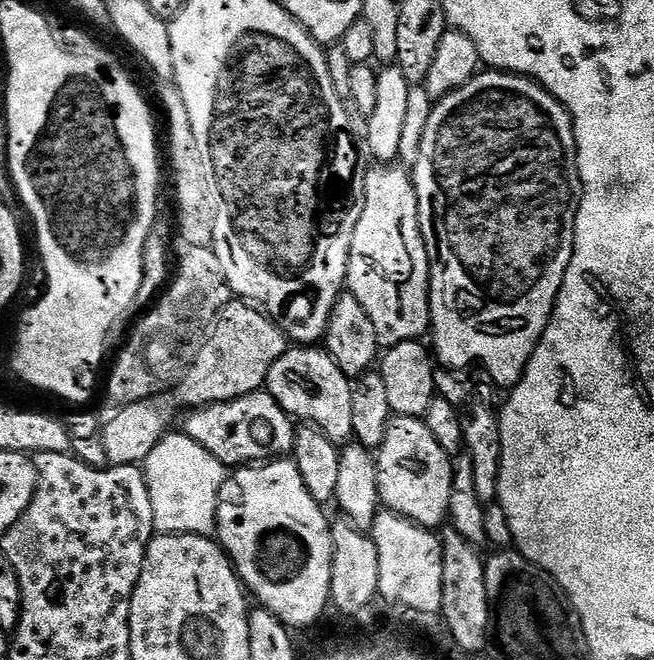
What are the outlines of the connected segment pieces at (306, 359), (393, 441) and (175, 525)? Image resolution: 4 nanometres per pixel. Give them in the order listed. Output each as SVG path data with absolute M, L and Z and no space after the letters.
M292 346L270 366L266 391L286 410L288 415L300 422L320 428L326 438L343 446L353 439L350 419L350 398L353 381L334 362L334 358L320 346Z
M393 415L375 458L378 494L385 509L429 530L439 529L449 519L454 460L446 450L442 450L442 446L438 446L423 418Z
M169 434L150 450L147 460L143 461L142 471L148 489L150 502L154 506L154 526L156 532L167 534L170 532L193 532L195 536L211 537L216 531L216 507L220 505L220 491L226 479L226 466L210 454L198 442L183 434Z

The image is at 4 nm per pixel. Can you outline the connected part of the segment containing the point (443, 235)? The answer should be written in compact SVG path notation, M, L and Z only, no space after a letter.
M481 71L473 80L466 82L466 86L433 103L430 122L426 122L426 134L422 138L422 150L418 150L418 162L411 165L410 175L418 194L418 218L422 238L428 248L428 297L432 311L430 337L432 336L435 355L441 365L453 370L467 369L467 364L477 360L484 364L485 370L492 375L492 380L498 387L511 390L524 376L526 366L546 330L552 308L556 305L556 295L560 293L566 270L570 266L570 258L574 254L574 226L584 187L580 184L580 171L576 161L576 135L572 129L572 115L535 80L517 76L514 72Z

